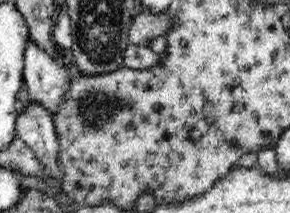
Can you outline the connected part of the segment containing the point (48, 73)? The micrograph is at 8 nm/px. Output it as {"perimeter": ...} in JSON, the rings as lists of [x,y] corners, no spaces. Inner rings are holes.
{"perimeter":[[[32,36],[27,38],[23,61],[24,87],[30,98],[46,106],[52,114],[58,112],[64,92],[68,92],[66,88],[70,86],[70,73],[64,71]]]}

